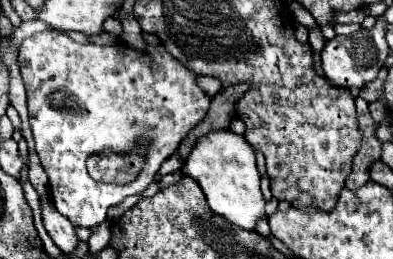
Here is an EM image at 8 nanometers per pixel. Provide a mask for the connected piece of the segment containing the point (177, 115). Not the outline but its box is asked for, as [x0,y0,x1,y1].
[18,31,210,227]

